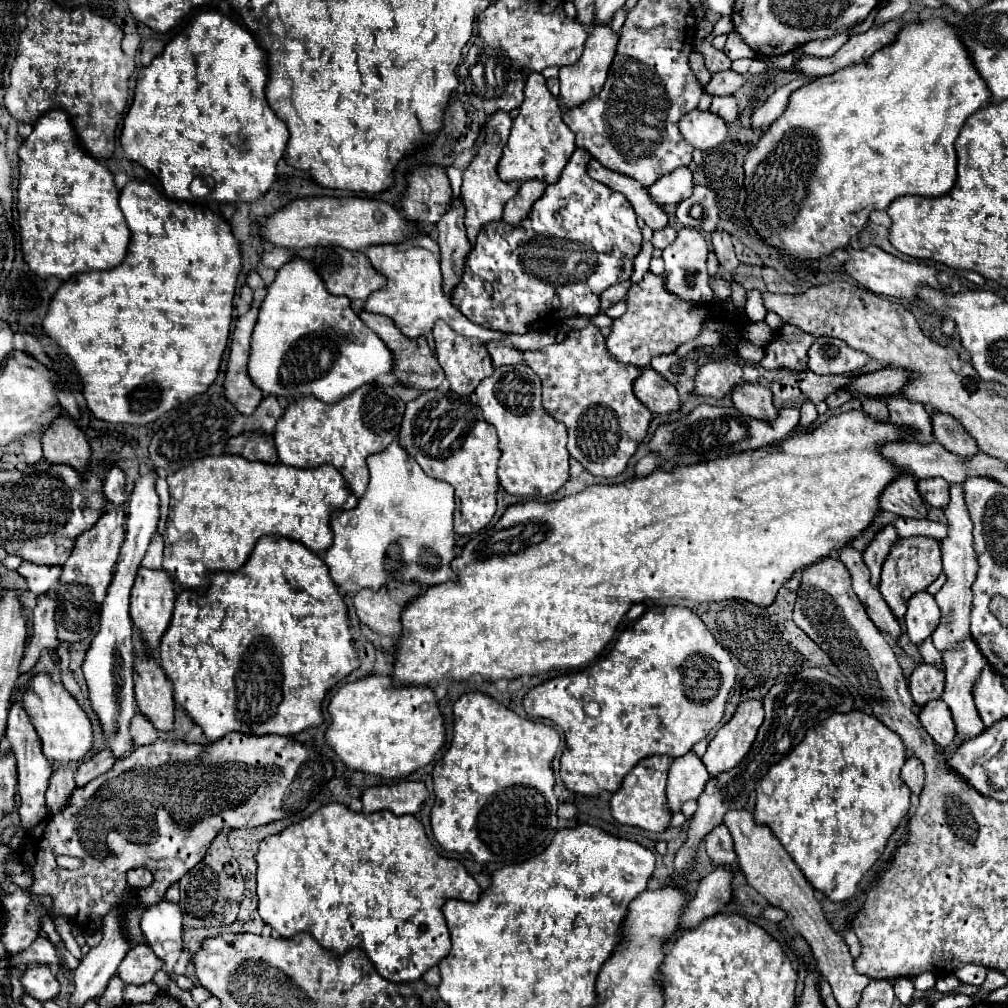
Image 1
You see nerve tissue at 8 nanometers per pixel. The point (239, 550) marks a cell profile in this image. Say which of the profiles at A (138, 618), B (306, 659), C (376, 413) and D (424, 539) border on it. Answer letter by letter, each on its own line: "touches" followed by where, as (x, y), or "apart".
A: touches (170, 577)
B: touches (248, 558)
C: touches (319, 466)
D: touches (330, 525)

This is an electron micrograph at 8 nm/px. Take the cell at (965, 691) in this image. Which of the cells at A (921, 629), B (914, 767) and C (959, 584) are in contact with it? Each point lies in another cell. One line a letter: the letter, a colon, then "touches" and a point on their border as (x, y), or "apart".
A: apart
B: apart
C: touches (956, 643)

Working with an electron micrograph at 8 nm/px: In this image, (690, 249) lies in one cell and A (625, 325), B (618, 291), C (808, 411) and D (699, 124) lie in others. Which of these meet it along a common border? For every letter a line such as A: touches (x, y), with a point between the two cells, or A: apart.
A: touches (680, 298)
B: apart
C: apart
D: apart

